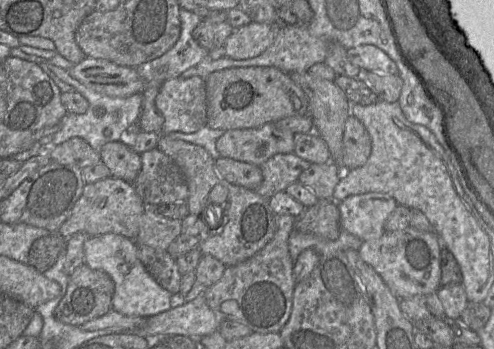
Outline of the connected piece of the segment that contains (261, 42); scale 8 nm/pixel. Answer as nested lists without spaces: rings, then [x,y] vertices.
[[[252,21],[248,25],[235,28],[224,44],[225,57],[234,60],[254,58],[272,45],[276,34],[275,24]]]

